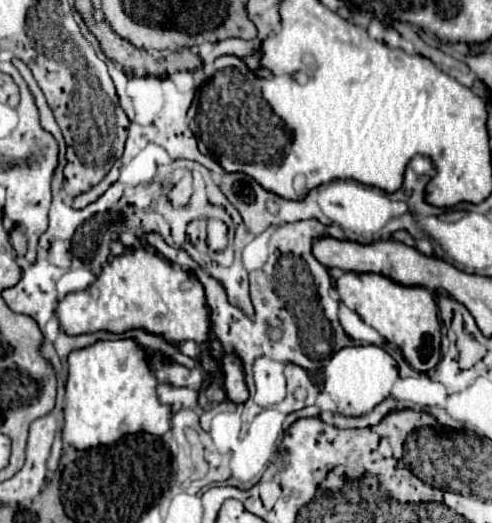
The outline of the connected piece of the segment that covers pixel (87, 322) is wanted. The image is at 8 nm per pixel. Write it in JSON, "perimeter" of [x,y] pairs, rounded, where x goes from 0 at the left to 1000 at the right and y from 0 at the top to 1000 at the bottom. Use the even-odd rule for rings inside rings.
{"perimeter":[[[274,476],[246,491],[234,491],[230,503],[209,511],[205,526],[181,553],[165,560],[140,560],[120,579],[116,606],[124,618],[124,633],[136,641],[169,641],[169,637],[197,637],[197,633],[222,633],[246,641],[266,629],[291,629],[299,637],[331,644],[352,660],[364,660],[372,652],[396,652],[409,660],[429,648],[429,591],[421,583],[413,545],[400,537],[400,530],[392,526],[384,530],[364,511],[360,518],[352,518],[335,495],[327,495],[315,484],[303,484],[299,476]]]}

